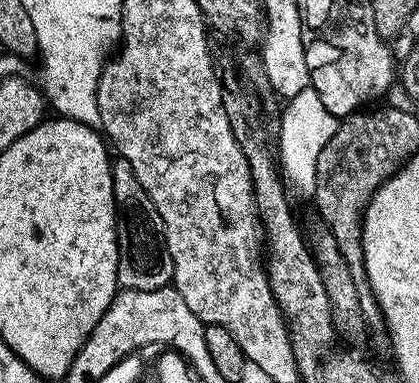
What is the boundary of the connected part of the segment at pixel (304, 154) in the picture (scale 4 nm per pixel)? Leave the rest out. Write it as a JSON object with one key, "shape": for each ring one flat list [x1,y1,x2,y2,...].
{"shape":[[311,87,299,91,299,95,288,98,284,105,285,110,281,113,281,130,278,131,278,141,275,142,276,150,279,152,279,169,288,188,293,193,294,191,302,193,306,199,309,199,312,198,317,186,319,151,323,151,331,135,335,135,339,119,331,115,327,107,323,107,323,99,319,99,319,95]]}

